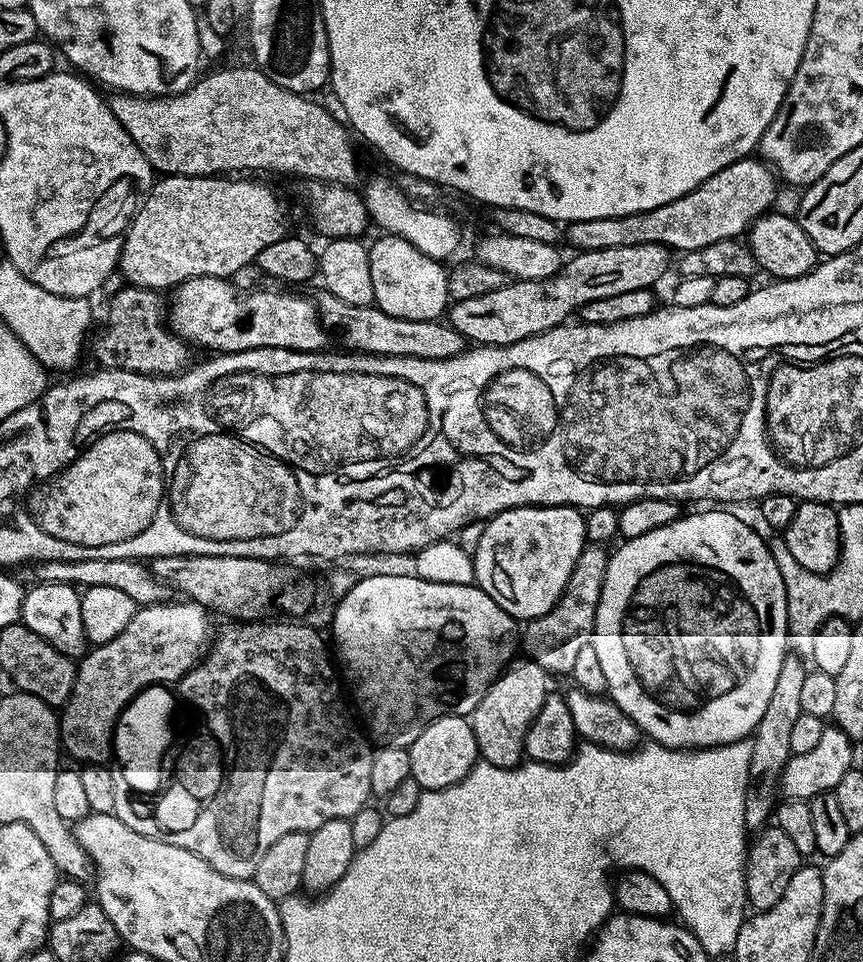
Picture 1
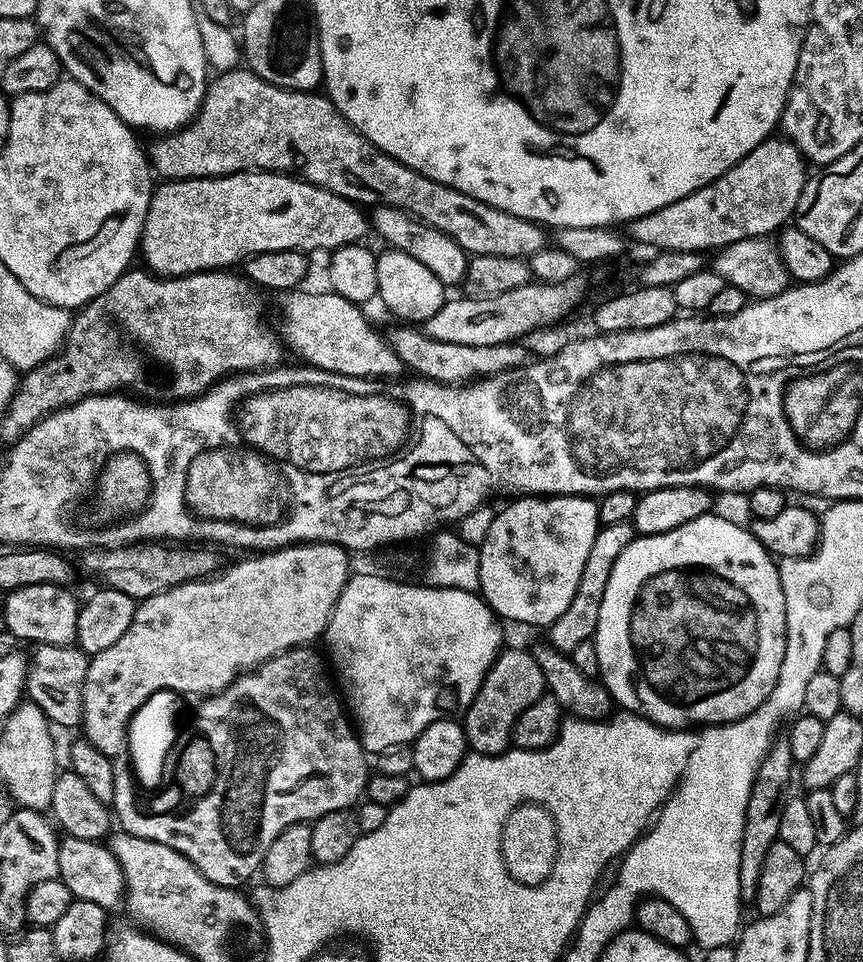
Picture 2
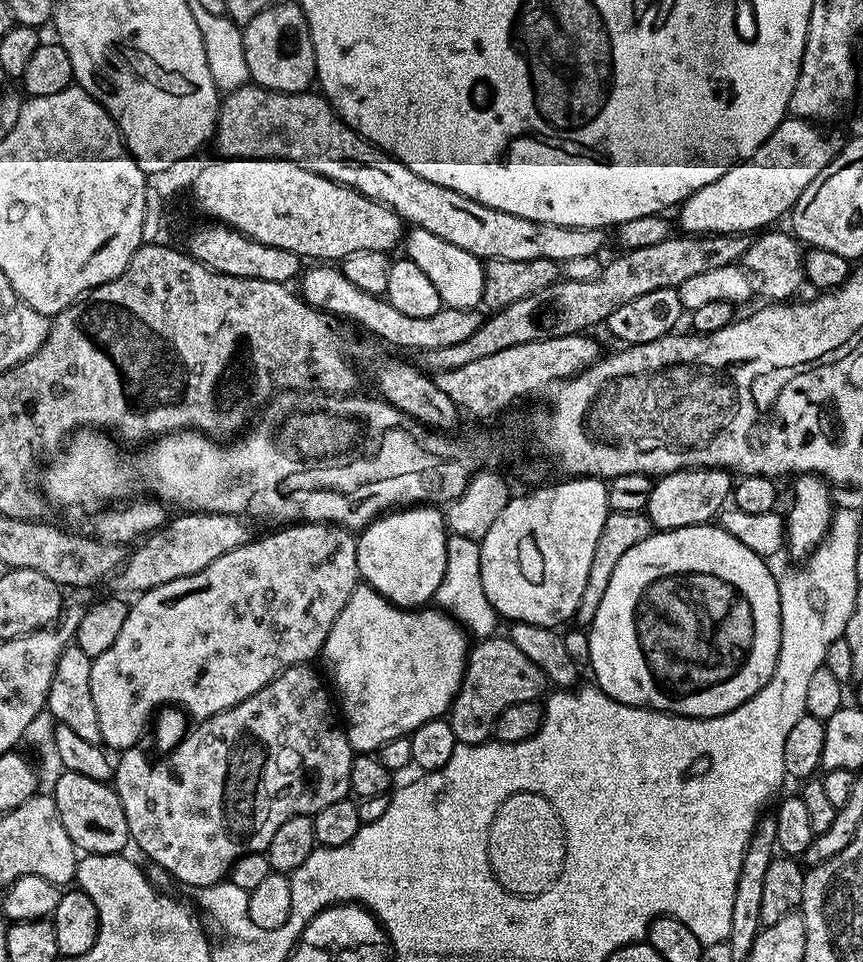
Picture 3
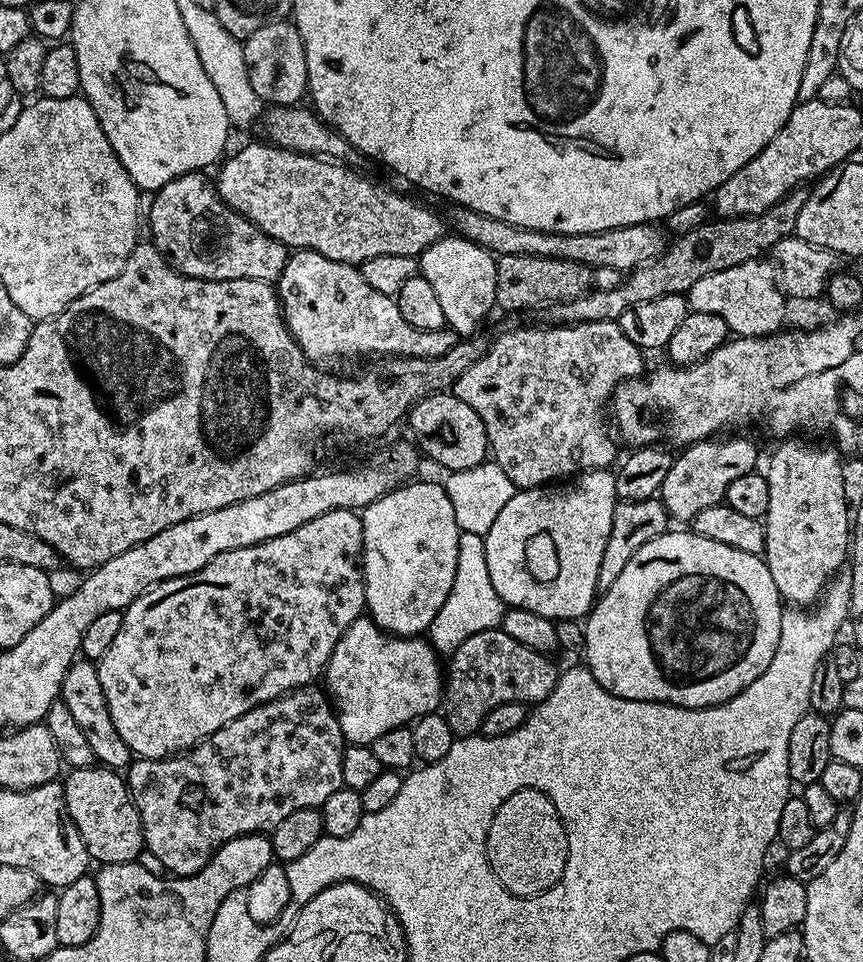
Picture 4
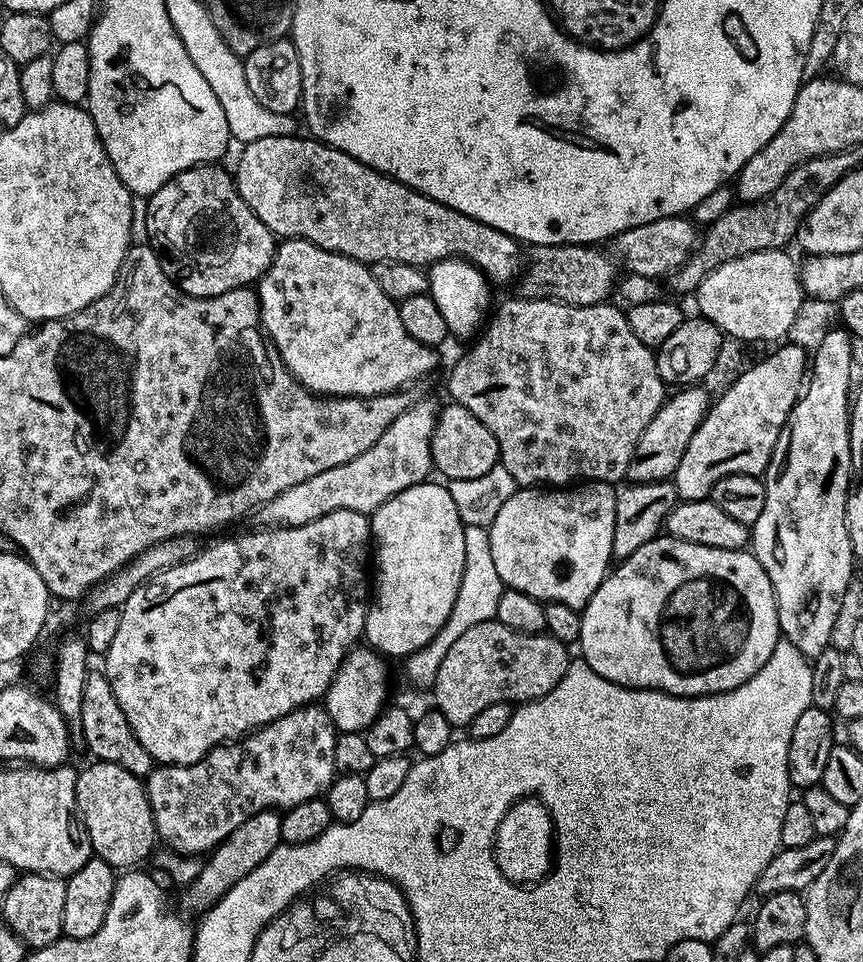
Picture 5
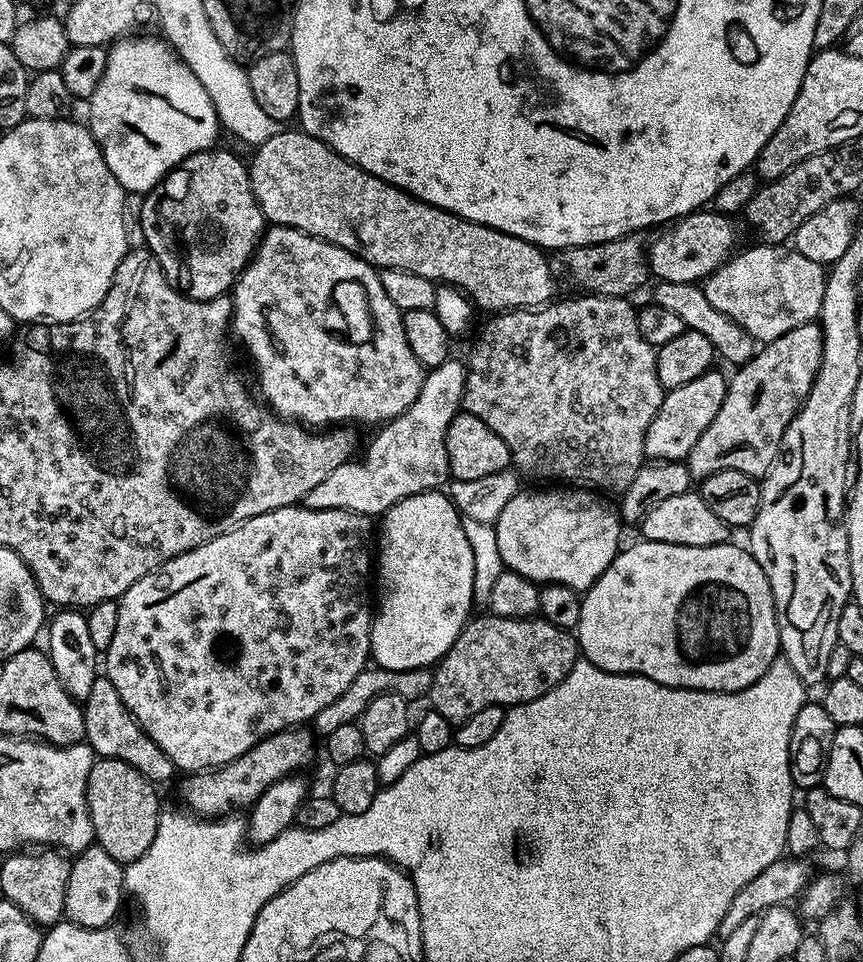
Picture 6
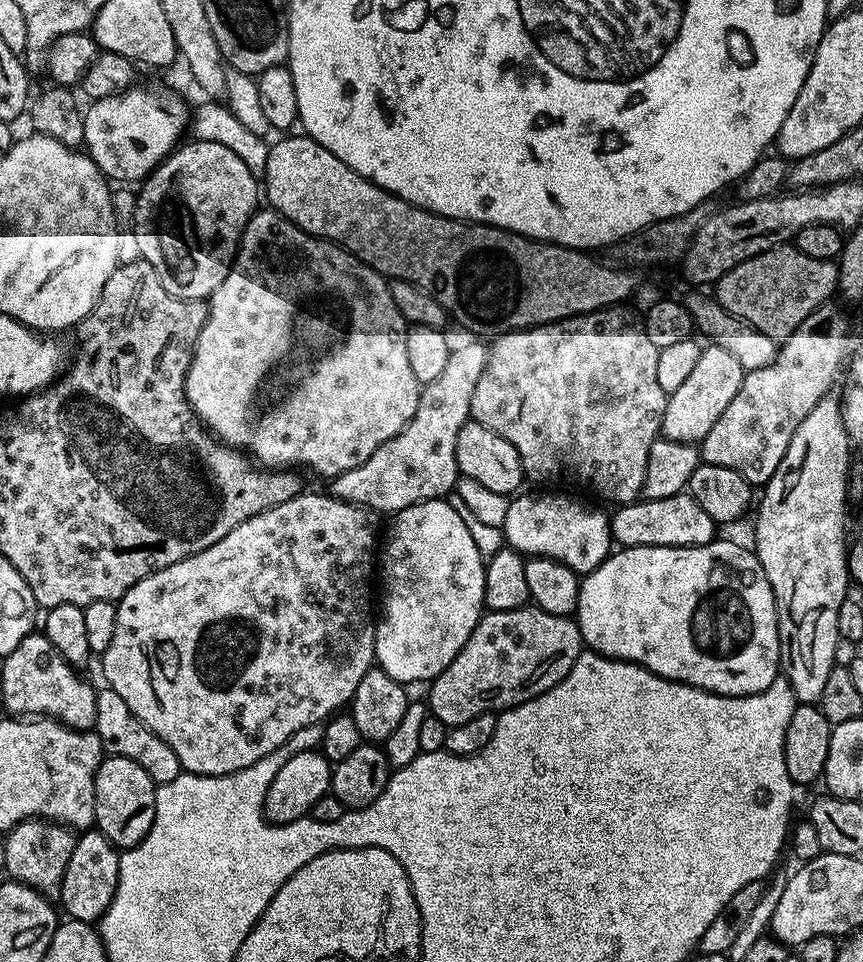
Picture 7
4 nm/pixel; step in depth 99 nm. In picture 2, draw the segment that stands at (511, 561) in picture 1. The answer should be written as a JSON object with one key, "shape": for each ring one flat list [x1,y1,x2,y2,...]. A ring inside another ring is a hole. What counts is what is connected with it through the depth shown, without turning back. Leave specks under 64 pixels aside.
{"shape":[[529,496,517,497,505,504,508,505,497,511,490,534,486,534,484,543,479,545,479,591,497,617,505,621,517,620,520,624,547,626,554,623,558,614,566,611,566,606,570,606,574,598,574,590,578,590,582,566,586,566,596,531,602,527,596,509,597,501,586,496]]}

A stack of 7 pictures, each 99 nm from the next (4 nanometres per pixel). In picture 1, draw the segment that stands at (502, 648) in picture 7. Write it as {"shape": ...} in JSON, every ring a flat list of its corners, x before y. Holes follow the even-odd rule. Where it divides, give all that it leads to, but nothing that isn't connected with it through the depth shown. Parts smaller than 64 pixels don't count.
{"shape":[[513,658,505,664,499,676,486,690,482,702,474,706,470,723,474,738,478,742,479,759,499,768,514,768,525,759,524,743,526,732,538,718,542,702,546,702,549,692,554,688,553,677,538,662,527,658]]}

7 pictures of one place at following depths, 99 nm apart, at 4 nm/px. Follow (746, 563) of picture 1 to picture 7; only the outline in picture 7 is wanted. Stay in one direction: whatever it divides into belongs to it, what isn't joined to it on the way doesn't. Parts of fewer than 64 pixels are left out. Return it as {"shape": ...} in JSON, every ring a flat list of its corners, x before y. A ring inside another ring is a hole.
{"shape":[[717,538,700,548,667,548,650,546,649,548,625,548,613,551,607,560,602,561,593,572,587,573,580,581,578,606,574,619,580,625,580,637,593,652,600,652,612,660,629,660,632,664,641,664,646,670,658,674,667,680,677,680,680,684,689,684,701,688,704,692,713,692,719,696,753,696,766,690,781,675,780,635,774,590,758,562,751,547,743,548,732,540]]}

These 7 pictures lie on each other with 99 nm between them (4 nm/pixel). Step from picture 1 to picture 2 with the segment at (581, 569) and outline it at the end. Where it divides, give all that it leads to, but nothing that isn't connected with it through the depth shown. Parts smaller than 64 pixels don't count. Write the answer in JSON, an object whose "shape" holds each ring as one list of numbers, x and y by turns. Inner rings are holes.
{"shape":[[629,522,605,524,596,531,594,546,590,546,590,554,586,558,586,566,582,566,582,578,578,582,578,590,574,590,574,598,570,606,566,606,563,614,558,614,554,623,547,625,547,643,560,652,572,653,574,646,593,639,598,626,598,614,602,610,602,598,606,594,606,582,610,582,610,570,614,570,614,562,618,562,618,554,630,546,638,533]]}

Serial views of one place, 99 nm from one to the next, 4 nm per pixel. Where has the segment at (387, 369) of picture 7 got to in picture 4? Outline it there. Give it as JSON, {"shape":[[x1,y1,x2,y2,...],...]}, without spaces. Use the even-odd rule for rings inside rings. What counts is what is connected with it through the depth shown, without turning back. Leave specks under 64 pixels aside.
{"shape":[[296,250,289,255,278,281,278,295,290,334,306,358,317,366,332,366,328,364,336,364,339,360,356,360,359,356,438,358,438,354,446,354,446,350,450,350,450,346,454,346,458,339,456,333,447,326,438,330,418,330,418,326,410,326,410,322,402,318,395,299,386,294,378,294,378,290,374,290,374,286,362,278,357,265,338,262,334,258,326,258,326,254,311,250]]}

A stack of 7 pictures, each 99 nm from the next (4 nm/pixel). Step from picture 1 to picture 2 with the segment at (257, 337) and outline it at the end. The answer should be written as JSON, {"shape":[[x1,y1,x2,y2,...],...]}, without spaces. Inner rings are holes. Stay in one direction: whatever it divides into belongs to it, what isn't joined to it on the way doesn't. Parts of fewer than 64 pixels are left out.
{"shape":[[293,290,279,297,280,312,284,317,278,323,278,332,283,343,291,351,293,348,305,365,334,374,373,378,396,378,405,371,403,362,398,354,394,354,387,339,381,333,379,336,371,322,360,313,363,312,361,305,351,304,331,290,304,291]]}

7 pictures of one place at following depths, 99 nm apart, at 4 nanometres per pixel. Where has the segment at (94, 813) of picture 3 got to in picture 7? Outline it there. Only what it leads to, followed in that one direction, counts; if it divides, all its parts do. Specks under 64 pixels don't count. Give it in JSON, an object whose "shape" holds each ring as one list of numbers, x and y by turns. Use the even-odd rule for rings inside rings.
{"shape":[[105,755,101,760,94,778,94,810,96,811,95,827,117,849,132,848,150,834,156,809,156,789,158,785,130,758]]}

